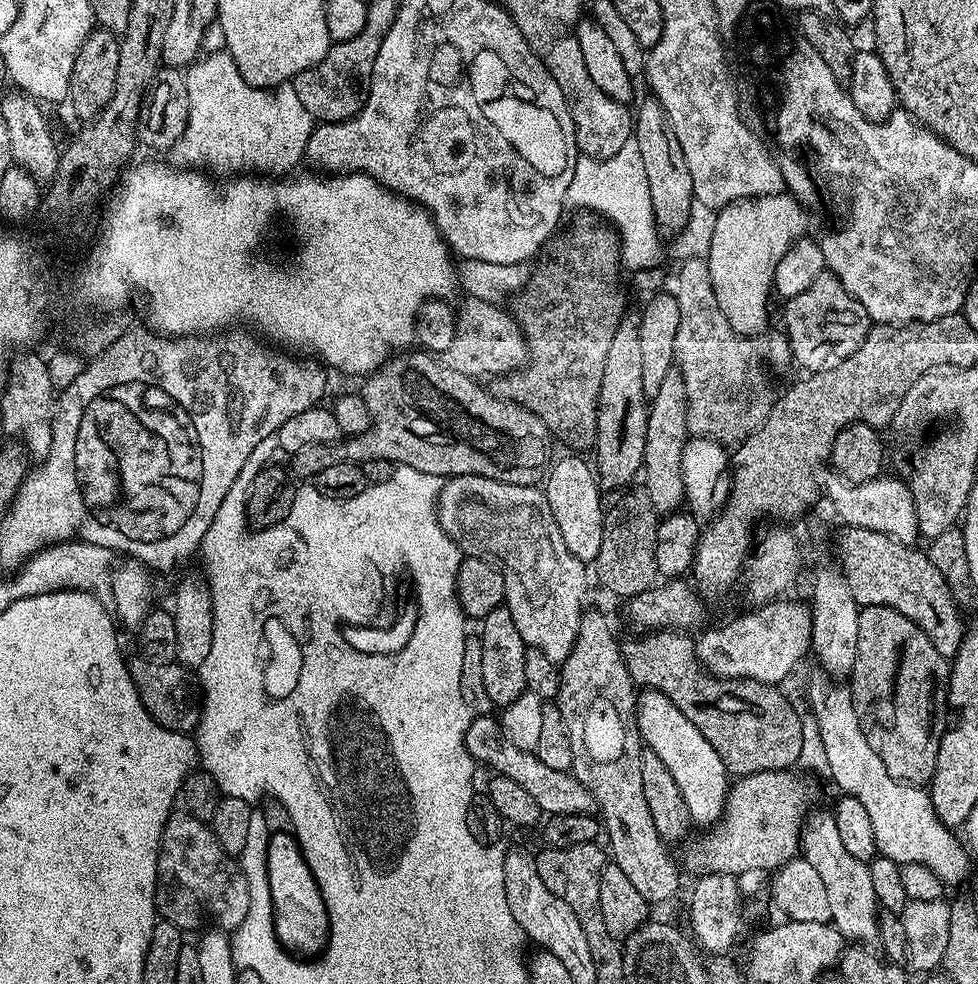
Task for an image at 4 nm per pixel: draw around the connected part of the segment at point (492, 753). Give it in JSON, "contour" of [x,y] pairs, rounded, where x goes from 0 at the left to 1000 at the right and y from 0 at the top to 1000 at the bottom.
{"contour":[[[484,731],[483,736],[476,742],[474,756],[479,759],[479,765],[483,767],[484,773],[491,774],[495,771],[504,782],[504,786],[521,791],[530,795],[536,803],[545,808],[546,813],[550,815],[553,826],[560,829],[570,829],[571,827],[602,827],[609,821],[609,813],[605,809],[602,801],[597,799],[584,784],[565,783],[563,778],[558,778],[554,770],[550,770],[547,764],[539,764],[526,754],[516,752],[510,743],[504,742],[495,748],[494,731]]]}

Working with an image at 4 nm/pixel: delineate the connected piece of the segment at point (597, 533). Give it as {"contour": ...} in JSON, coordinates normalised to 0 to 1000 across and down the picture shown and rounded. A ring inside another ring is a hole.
{"contour":[[[581,462],[585,463],[575,464],[569,473],[565,471],[559,477],[560,493],[555,493],[554,499],[562,510],[562,522],[566,522],[566,530],[571,530],[571,540],[575,543],[575,551],[579,551],[579,559],[583,559],[587,567],[608,571],[615,558],[620,512],[613,509],[616,497],[606,473],[593,464],[596,462]]]}

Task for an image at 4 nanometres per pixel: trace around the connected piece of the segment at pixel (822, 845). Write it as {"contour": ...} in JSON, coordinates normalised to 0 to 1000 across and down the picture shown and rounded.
{"contour":[[[834,825],[825,830],[820,841],[820,870],[828,876],[828,880],[832,880],[832,884],[836,884],[836,892],[840,892],[840,900],[845,900],[850,938],[863,951],[864,956],[879,961],[891,960],[900,950],[900,933],[894,913],[894,899],[890,897],[890,884],[865,865],[850,826]]]}

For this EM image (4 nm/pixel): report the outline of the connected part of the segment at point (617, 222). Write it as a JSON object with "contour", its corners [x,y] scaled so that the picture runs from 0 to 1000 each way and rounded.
{"contour":[[[649,140],[642,142],[632,157],[624,157],[624,161],[619,163],[594,158],[587,169],[580,206],[584,210],[586,207],[589,211],[615,215],[619,225],[629,229],[633,240],[642,240],[642,252],[654,252],[654,256],[663,256],[663,252],[667,252],[667,236],[673,232],[673,225],[667,215],[665,189]]]}

